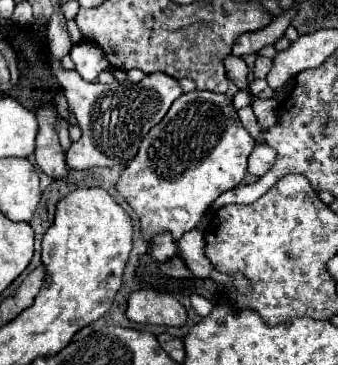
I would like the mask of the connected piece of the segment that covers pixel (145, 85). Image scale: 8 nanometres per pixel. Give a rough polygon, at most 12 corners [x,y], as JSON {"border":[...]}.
{"border":[[50,55],[82,137],[72,169],[128,163],[182,95],[150,73],[84,81]]}

